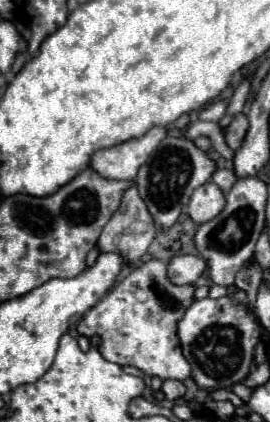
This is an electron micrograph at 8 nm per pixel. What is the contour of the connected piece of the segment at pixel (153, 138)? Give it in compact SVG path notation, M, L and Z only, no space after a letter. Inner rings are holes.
M153 127L143 137L129 139L129 141L121 143L121 147L99 149L97 153L93 153L93 157L89 161L89 167L105 179L133 181L137 177L139 167L147 161L149 153L153 153L153 149L165 137L167 137L165 127Z

